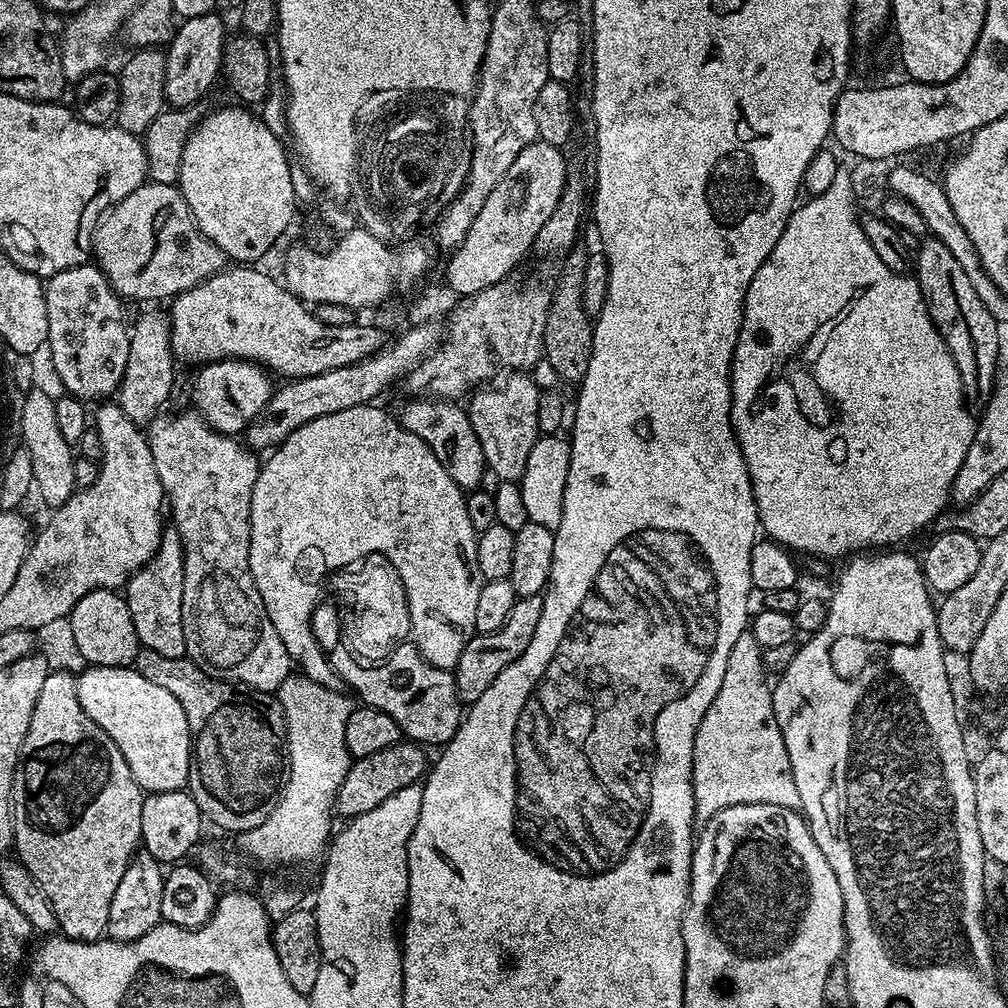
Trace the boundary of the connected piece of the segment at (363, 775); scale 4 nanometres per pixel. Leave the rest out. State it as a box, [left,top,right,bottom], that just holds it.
[335,742,430,818]

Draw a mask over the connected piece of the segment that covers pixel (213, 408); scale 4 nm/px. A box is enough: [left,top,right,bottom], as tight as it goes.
[191,360,274,436]

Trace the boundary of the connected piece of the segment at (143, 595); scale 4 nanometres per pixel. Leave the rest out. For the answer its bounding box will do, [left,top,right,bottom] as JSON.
[123,527,186,658]

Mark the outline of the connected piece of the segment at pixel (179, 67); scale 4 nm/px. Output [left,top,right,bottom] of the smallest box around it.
[164,12,224,108]

